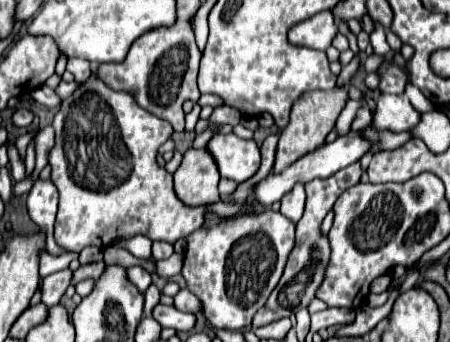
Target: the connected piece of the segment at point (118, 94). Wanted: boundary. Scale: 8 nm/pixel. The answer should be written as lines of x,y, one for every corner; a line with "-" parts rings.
93,69
93,73
91,73
91,77
85,81
85,83
81,83
75,91
73,91
73,95
71,97
67,97
67,99
63,99
63,103
61,103
61,109
59,109
59,113
55,115
55,119
53,119
53,127
55,127
55,147
53,147
53,151
49,153
49,165
53,167
53,171
51,171
51,181
55,183
55,187
57,187
57,191
59,191
59,211
57,211
57,221
55,221
55,241
57,241
57,245
61,247
61,249
65,249
65,251
81,251
81,249
85,249
85,247
89,247
89,245
95,245
95,247
101,247
101,249
105,249
105,247
109,247
113,241
117,241
119,237
133,237
133,235
145,235
145,237
149,237
151,241
167,241
167,243
175,243
177,239
183,239
183,237
187,237
189,233
193,233
193,231
197,231
201,225
203,225
203,217
205,217
205,211
215,211
217,215
221,215
221,217
235,217
235,215
241,215
241,213
251,213
253,211
253,207
251,205
247,205
247,203
237,203
237,205
233,205
233,203
215,203
215,205
211,205
209,209
205,209
205,207
187,207
181,199
177,199
177,195
175,195
175,191
173,191
173,175
171,173
167,173
163,167
159,167
157,165
157,149
171,137
171,133
173,133
173,127
171,127
171,123
167,123
165,119
159,119
159,117
155,117
155,115
151,115
149,111
143,111
143,107
139,107
137,103
135,103
135,97
131,95
131,93
125,93
125,91
115,91
115,89
111,89
111,87
107,87
97,75
95,75
95,69

